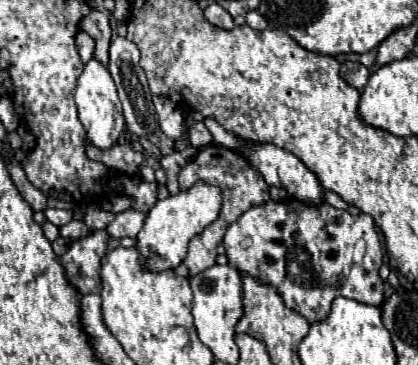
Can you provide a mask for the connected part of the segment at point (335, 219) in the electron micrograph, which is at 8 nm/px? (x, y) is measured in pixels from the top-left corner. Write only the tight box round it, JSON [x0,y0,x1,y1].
[224,200,384,322]

